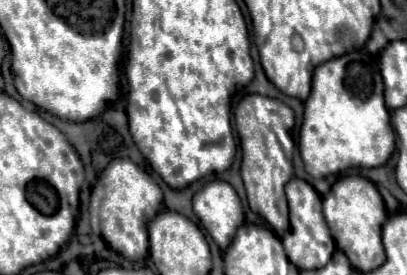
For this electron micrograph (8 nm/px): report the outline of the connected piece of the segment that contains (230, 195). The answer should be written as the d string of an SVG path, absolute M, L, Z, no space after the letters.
M212 180L194 194L192 206L214 242L226 250L236 228L244 222L242 202L234 188L224 180Z

